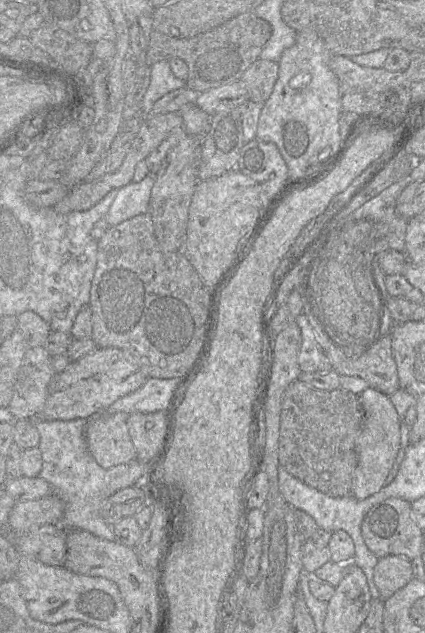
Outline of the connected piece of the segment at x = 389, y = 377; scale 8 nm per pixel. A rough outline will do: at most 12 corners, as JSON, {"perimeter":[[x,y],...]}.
{"perimeter":[[303,313],[340,376],[360,377],[388,396],[400,389],[391,335],[357,359],[328,339],[317,317]]}

